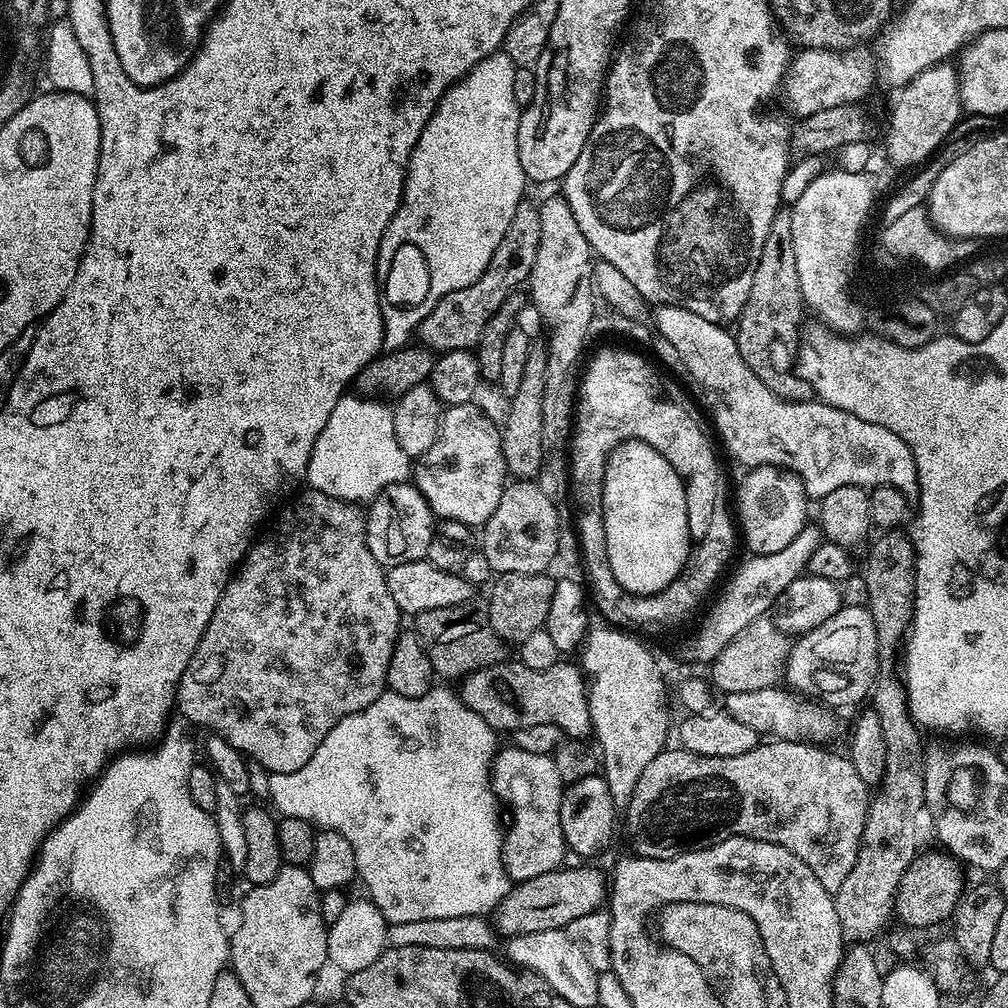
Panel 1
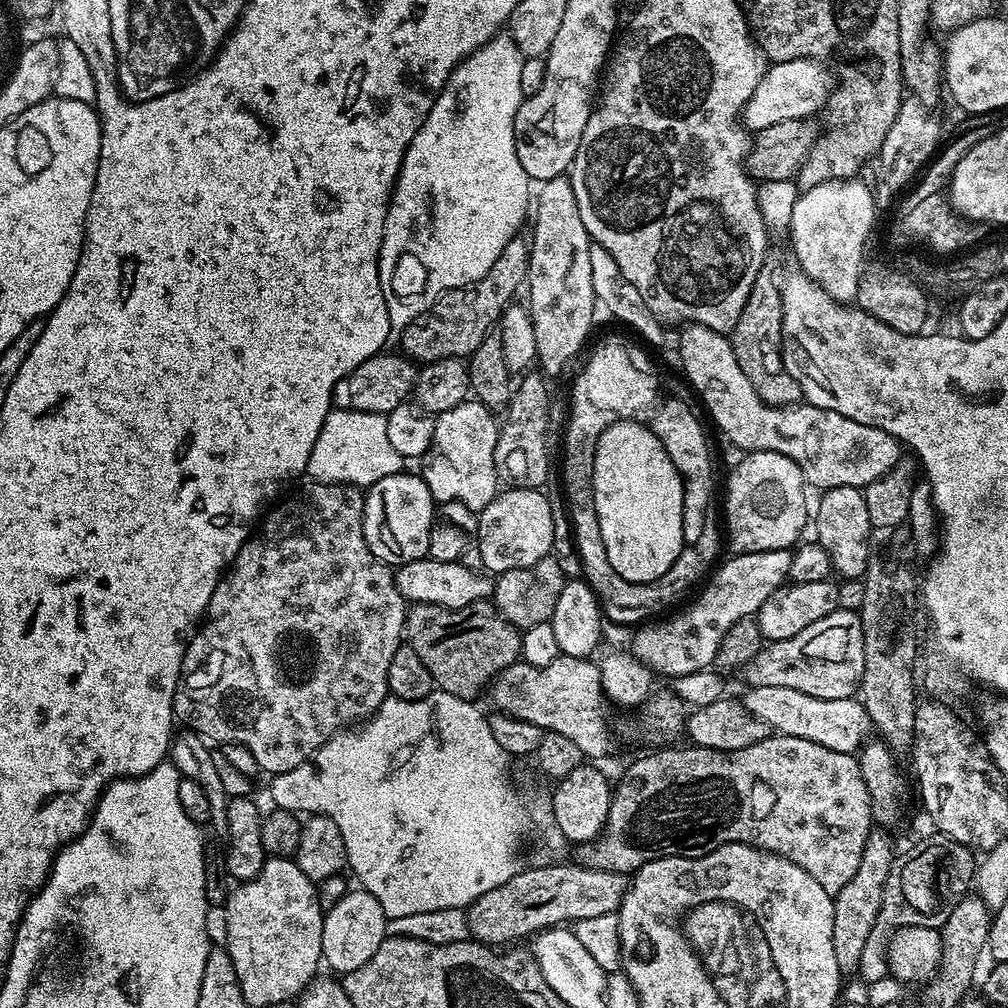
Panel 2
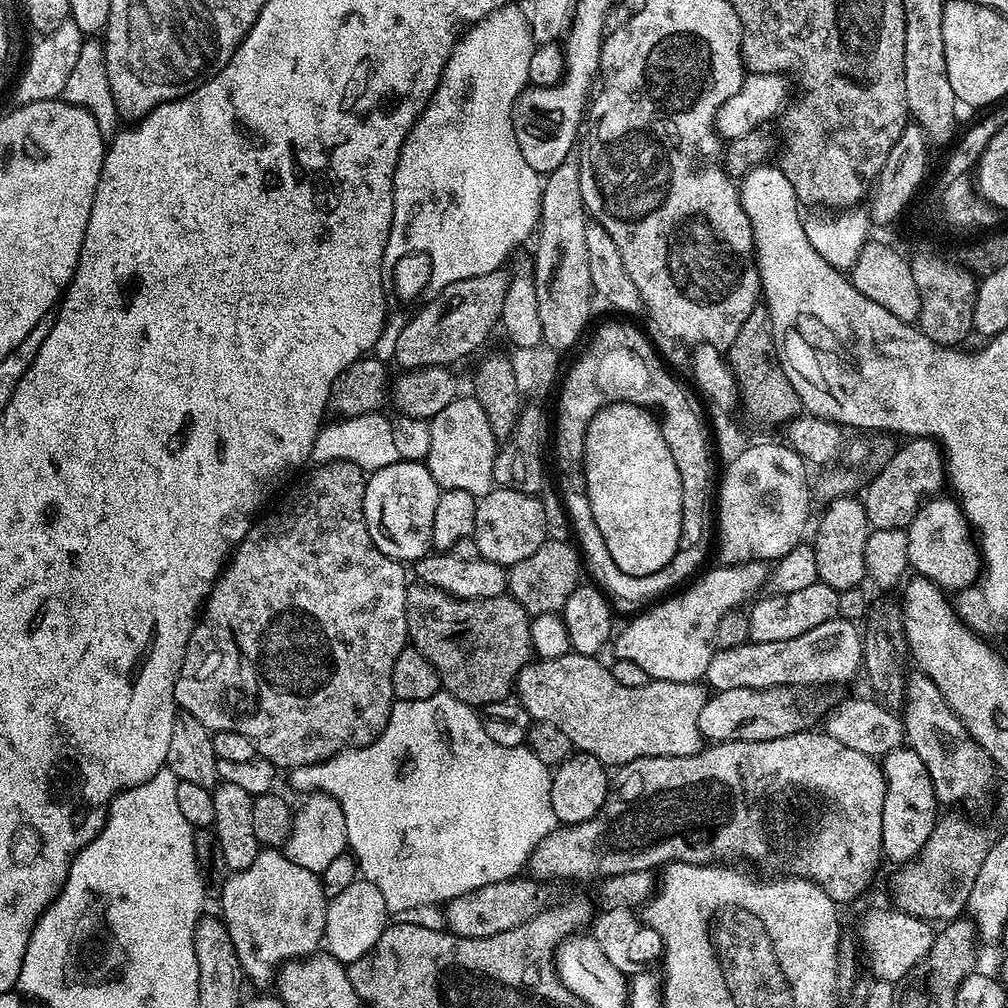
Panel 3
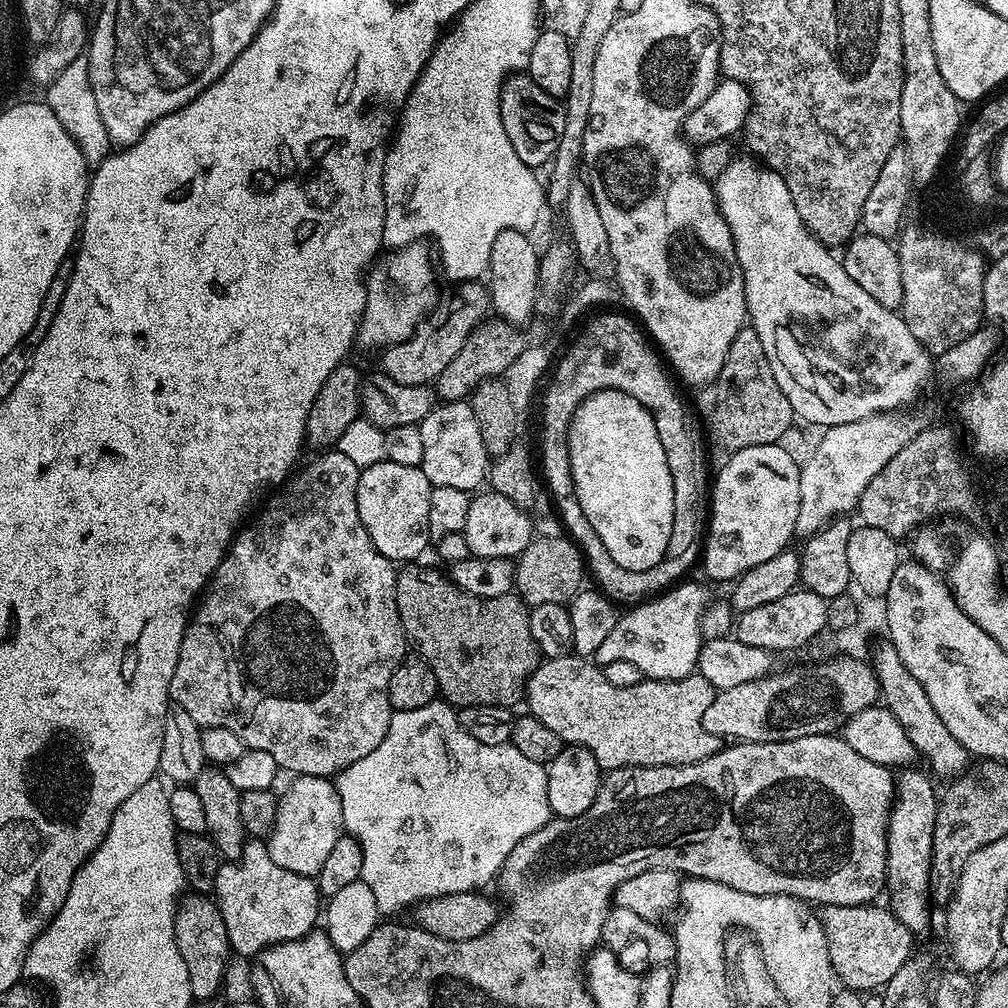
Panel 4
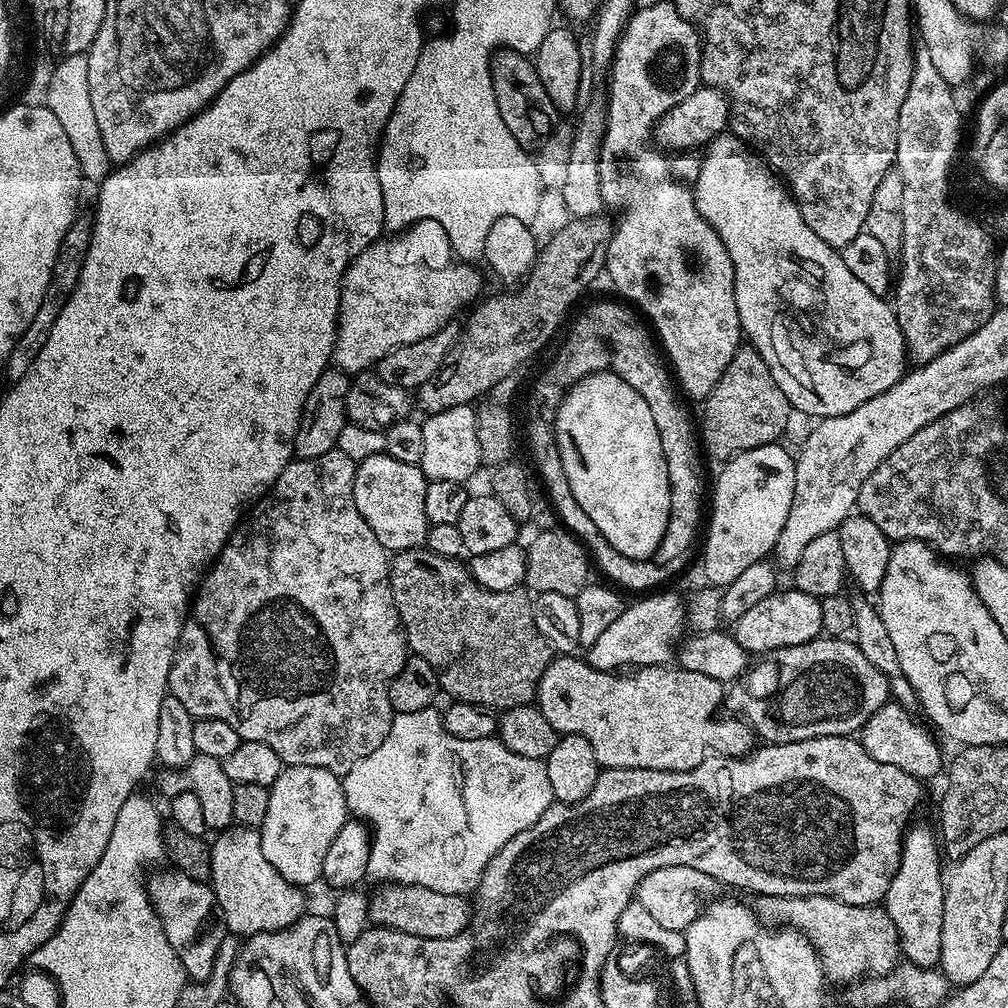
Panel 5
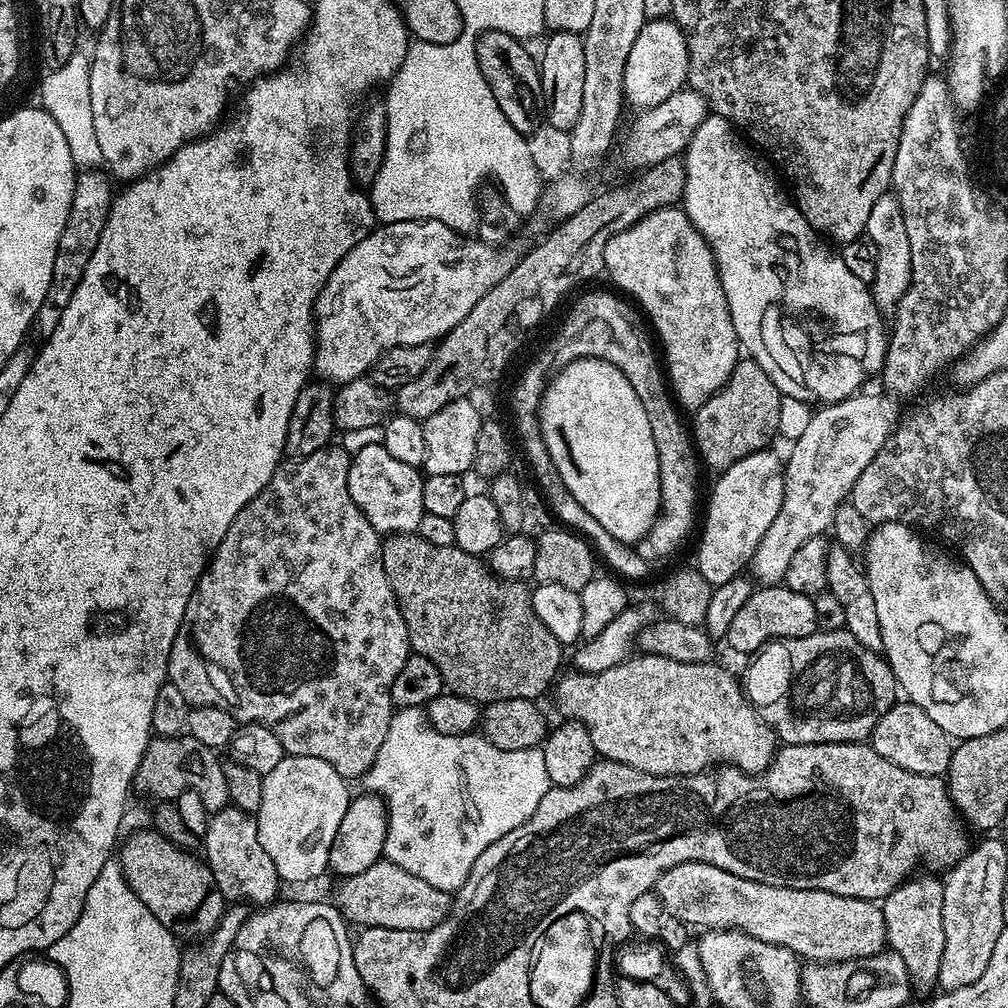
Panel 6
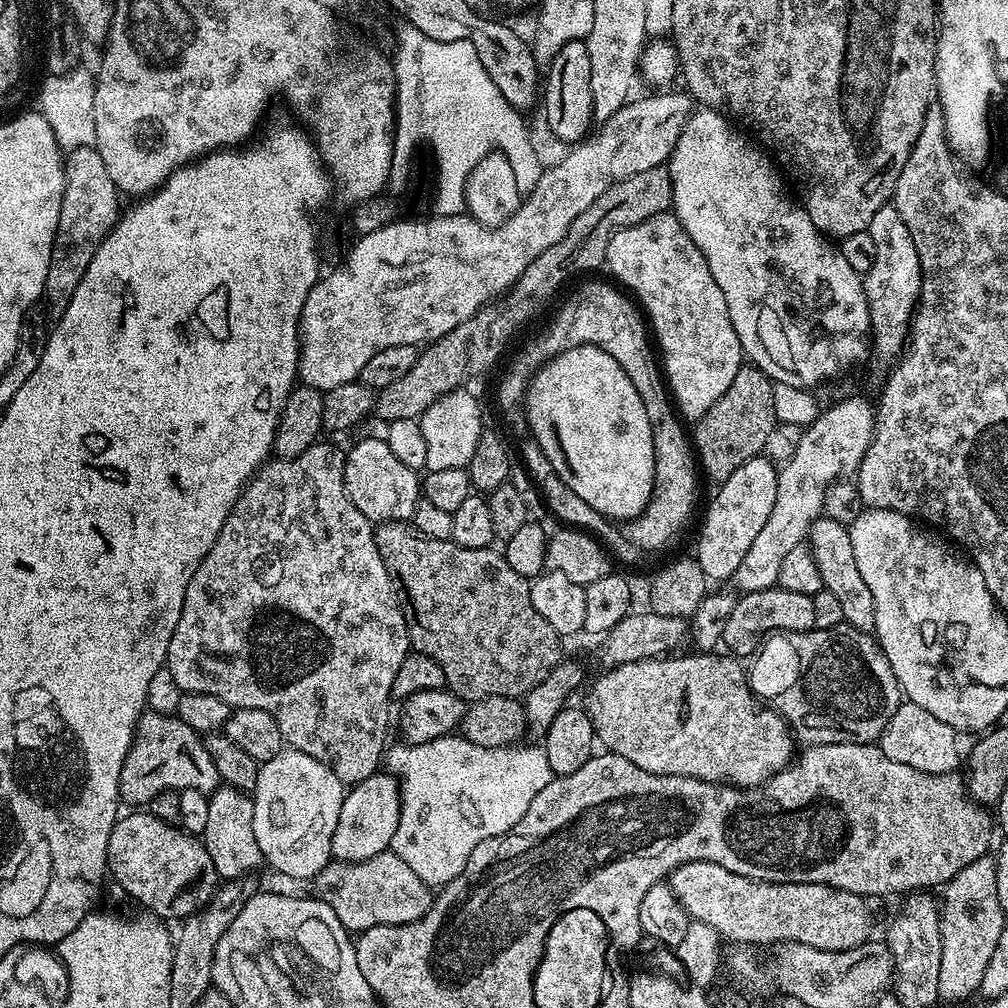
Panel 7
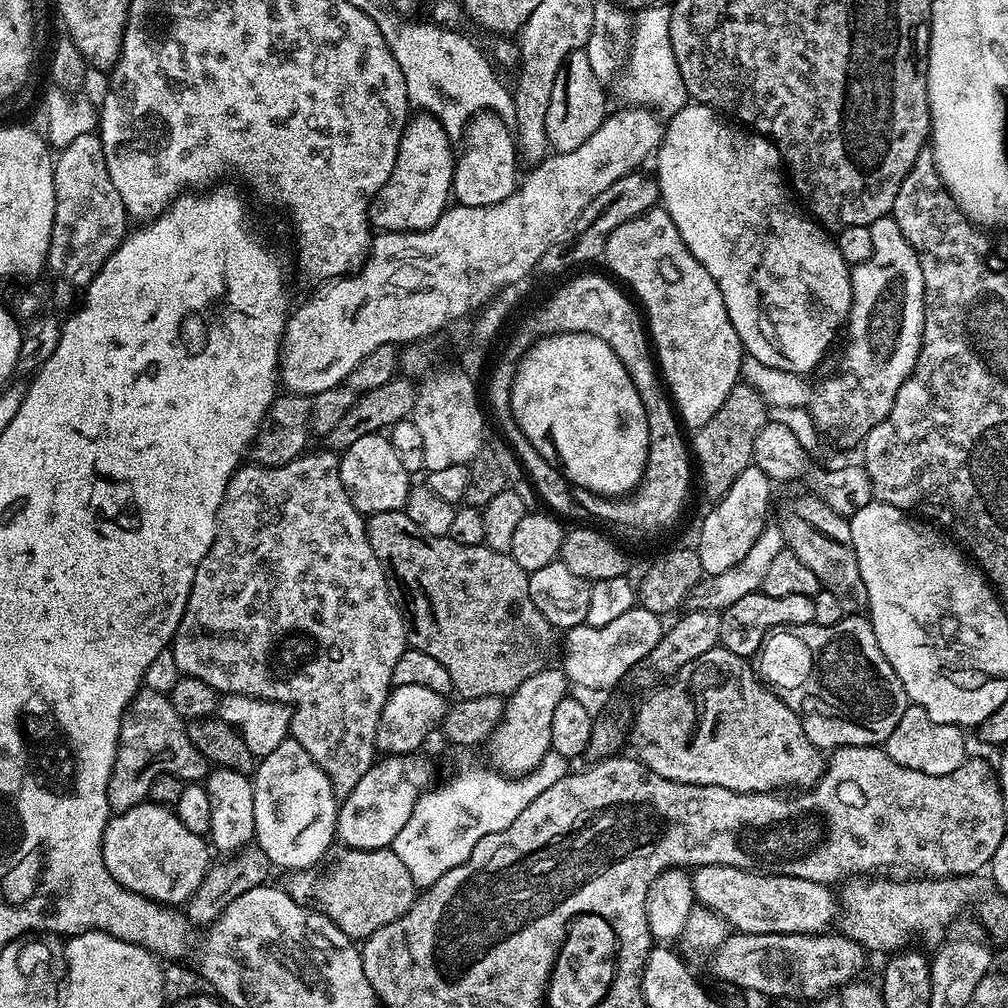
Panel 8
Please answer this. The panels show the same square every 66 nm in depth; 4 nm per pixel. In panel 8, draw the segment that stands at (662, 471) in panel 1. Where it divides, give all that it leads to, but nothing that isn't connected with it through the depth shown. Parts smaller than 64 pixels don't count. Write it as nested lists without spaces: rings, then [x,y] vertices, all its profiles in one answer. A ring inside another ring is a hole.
[[[555,332],[553,336],[542,336],[534,344],[529,346],[528,351],[520,360],[517,372],[514,374],[512,393],[510,394],[510,406],[517,425],[522,434],[533,444],[534,449],[553,464],[568,483],[576,488],[584,488],[586,491],[596,492],[600,496],[609,498],[623,498],[640,485],[640,479],[644,476],[644,467],[648,461],[648,423],[646,422],[646,410],[642,406],[642,398],[638,398],[638,390],[626,370],[626,366],[614,354],[614,350],[602,338],[585,332]]]

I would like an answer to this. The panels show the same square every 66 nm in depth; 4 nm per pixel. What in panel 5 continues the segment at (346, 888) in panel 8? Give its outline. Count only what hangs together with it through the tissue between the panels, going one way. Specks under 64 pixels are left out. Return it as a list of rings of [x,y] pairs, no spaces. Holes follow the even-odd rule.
[[[388,882],[377,888],[380,889],[372,892],[368,901],[368,914],[376,926],[397,928],[400,932],[422,938],[446,938],[468,927],[474,916],[473,905],[458,894],[442,894],[410,882]]]

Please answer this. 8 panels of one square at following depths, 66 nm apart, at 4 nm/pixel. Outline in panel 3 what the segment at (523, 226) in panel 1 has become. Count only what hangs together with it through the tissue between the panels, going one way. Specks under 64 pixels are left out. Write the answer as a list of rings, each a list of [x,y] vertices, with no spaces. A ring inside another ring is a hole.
[[[497,270],[478,278],[450,282],[450,286],[435,293],[431,297],[432,301],[417,316],[410,317],[396,336],[392,352],[401,364],[401,369],[452,366],[455,360],[470,355],[487,338],[492,323],[497,323],[504,291],[508,289],[509,283],[510,276],[504,270]]]

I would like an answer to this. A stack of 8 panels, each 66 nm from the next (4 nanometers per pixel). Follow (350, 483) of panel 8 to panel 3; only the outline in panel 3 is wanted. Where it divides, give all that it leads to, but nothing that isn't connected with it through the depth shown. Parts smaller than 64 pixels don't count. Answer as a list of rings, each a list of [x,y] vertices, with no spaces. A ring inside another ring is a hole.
[[[396,459],[390,466],[375,469],[364,482],[364,525],[370,534],[372,544],[379,552],[392,560],[415,562],[429,555],[432,542],[432,523],[434,510],[442,489],[434,482],[427,463],[419,460]]]

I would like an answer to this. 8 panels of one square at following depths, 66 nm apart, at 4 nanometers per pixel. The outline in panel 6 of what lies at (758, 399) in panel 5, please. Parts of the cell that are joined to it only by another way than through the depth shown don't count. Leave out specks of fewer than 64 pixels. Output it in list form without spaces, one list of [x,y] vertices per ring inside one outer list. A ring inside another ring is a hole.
[[[740,359],[728,381],[701,408],[695,409],[696,417],[690,420],[699,459],[715,470],[723,470],[750,454],[765,451],[780,428],[780,403],[778,386],[770,382],[766,370],[754,359]]]

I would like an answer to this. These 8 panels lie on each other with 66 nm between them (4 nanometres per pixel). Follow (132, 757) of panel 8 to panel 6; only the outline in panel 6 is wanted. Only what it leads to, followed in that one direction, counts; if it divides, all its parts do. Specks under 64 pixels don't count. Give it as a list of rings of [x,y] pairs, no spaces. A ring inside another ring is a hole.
[[[187,734],[179,736],[161,736],[148,743],[146,754],[142,754],[142,762],[138,762],[135,791],[145,792],[153,796],[153,801],[176,801],[183,792],[193,792],[202,798],[209,814],[220,812],[229,807],[228,791],[226,790],[226,774],[224,764],[210,746],[202,746],[194,737]]]

